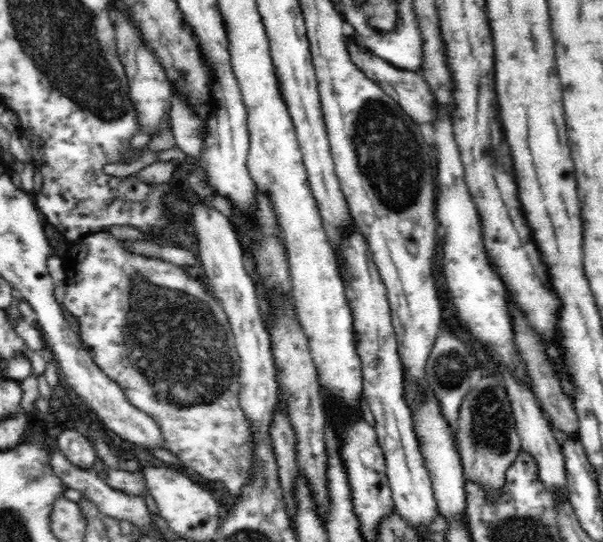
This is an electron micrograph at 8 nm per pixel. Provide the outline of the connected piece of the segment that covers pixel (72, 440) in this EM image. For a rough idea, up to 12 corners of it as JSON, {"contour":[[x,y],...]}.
{"contour":[[76,429],[56,436],[58,450],[76,467],[99,462],[90,439]]}

